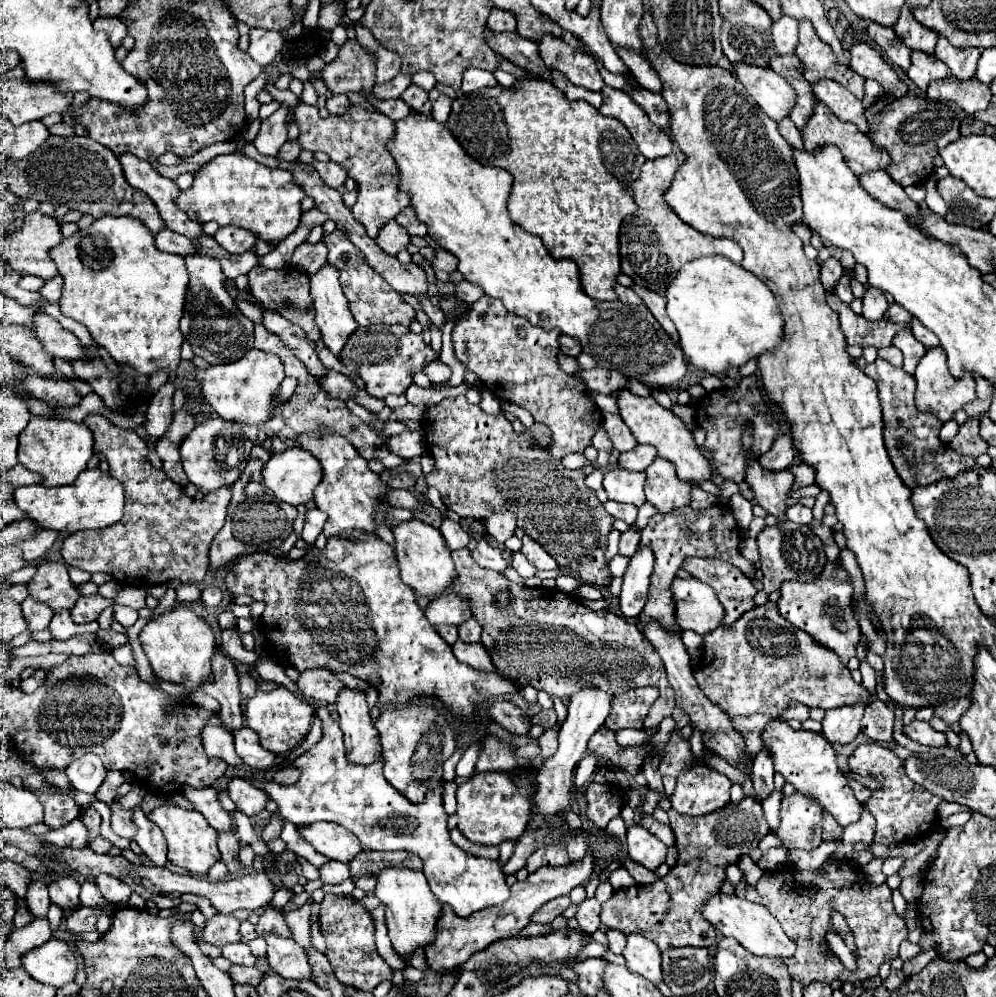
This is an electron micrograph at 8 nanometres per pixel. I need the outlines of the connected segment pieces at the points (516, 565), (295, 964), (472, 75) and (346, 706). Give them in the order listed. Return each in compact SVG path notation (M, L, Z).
M520 551L514 552L512 567L522 578L534 577L537 572L535 566L531 565L527 558Z
M272 932L260 934L268 944L268 964L284 978L310 980L310 964L302 946L292 938L280 938Z
M468 68L468 72L464 72L462 76L462 92L474 92L482 86L496 86L496 78L490 72L484 70L476 70L476 68Z
M344 686L336 700L336 712L340 714L348 760L354 764L372 764L378 760L382 750L370 708L366 704L366 692Z

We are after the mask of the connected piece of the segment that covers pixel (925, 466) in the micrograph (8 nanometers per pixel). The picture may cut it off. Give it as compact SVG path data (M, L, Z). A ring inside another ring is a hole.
M874 360L872 364L866 364L864 374L874 378L878 386L878 398L882 404L884 414L884 438L886 438L886 450L890 454L890 460L898 472L898 476L904 480L906 486L928 486L932 482L938 482L940 478L952 478L958 472L972 468L974 458L972 456L960 456L946 444L938 440L938 432L942 428L942 422L934 416L928 416L928 412L920 412L914 404L914 390L916 380L912 374L904 372L904 368L896 368L884 360Z

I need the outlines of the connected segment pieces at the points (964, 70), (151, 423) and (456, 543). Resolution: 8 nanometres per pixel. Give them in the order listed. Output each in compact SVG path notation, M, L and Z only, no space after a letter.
M940 36L934 56L950 68L950 74L954 78L970 80L970 78L974 78L974 72L976 72L980 48L956 48L956 46L948 44L948 40L944 36Z
M166 382L150 400L148 414L146 414L146 434L150 438L160 438L168 430L168 424L172 424L172 396L174 396L174 382Z
M444 520L440 526L440 532L450 550L460 550L460 548L468 546L468 542L470 542L470 534L460 524L456 524L452 520Z

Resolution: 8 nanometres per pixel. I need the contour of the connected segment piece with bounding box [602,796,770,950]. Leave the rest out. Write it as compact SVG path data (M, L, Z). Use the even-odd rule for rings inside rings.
M744 796L738 804L728 804L720 812L708 816L680 816L668 810L670 828L676 836L678 862L662 880L654 884L634 884L616 890L602 906L602 924L620 932L636 932L652 940L660 950L678 946L710 948L716 942L716 930L704 920L700 908L712 892L720 892L726 880L726 866L736 864L742 854L748 854L770 832L762 812L762 804L752 796Z

